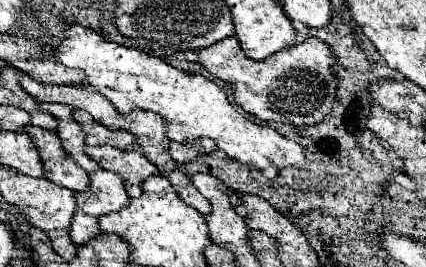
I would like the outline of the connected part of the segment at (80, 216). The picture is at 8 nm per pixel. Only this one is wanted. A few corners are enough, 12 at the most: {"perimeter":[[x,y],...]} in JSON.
{"perimeter":[[89,172],[75,192],[69,232],[75,244],[99,234],[99,216],[127,206],[119,174]]}

